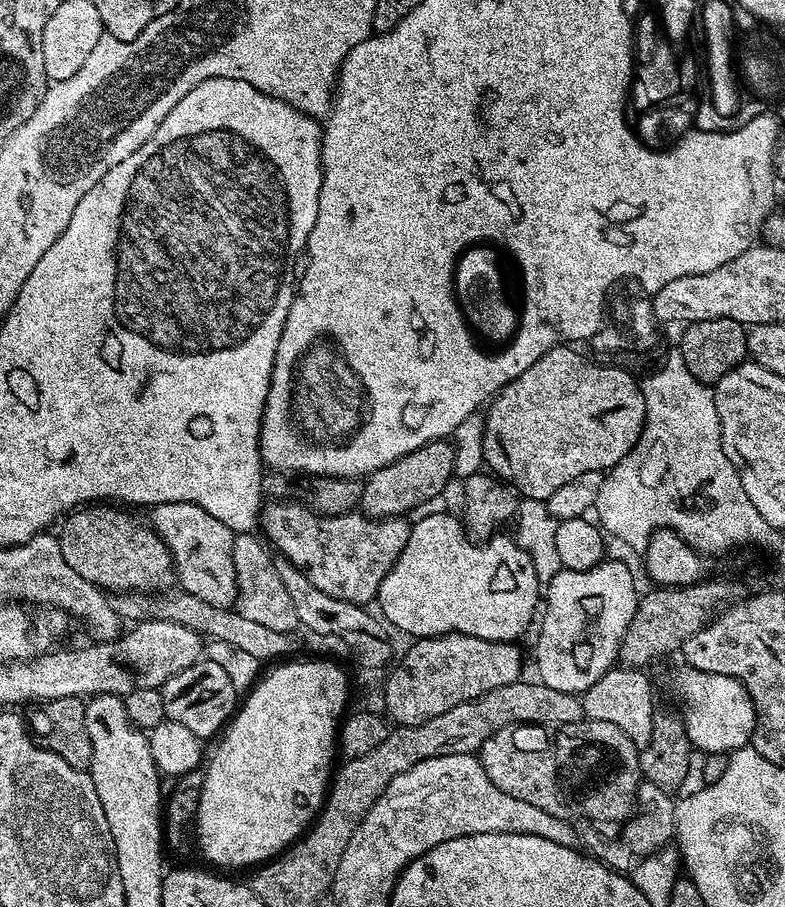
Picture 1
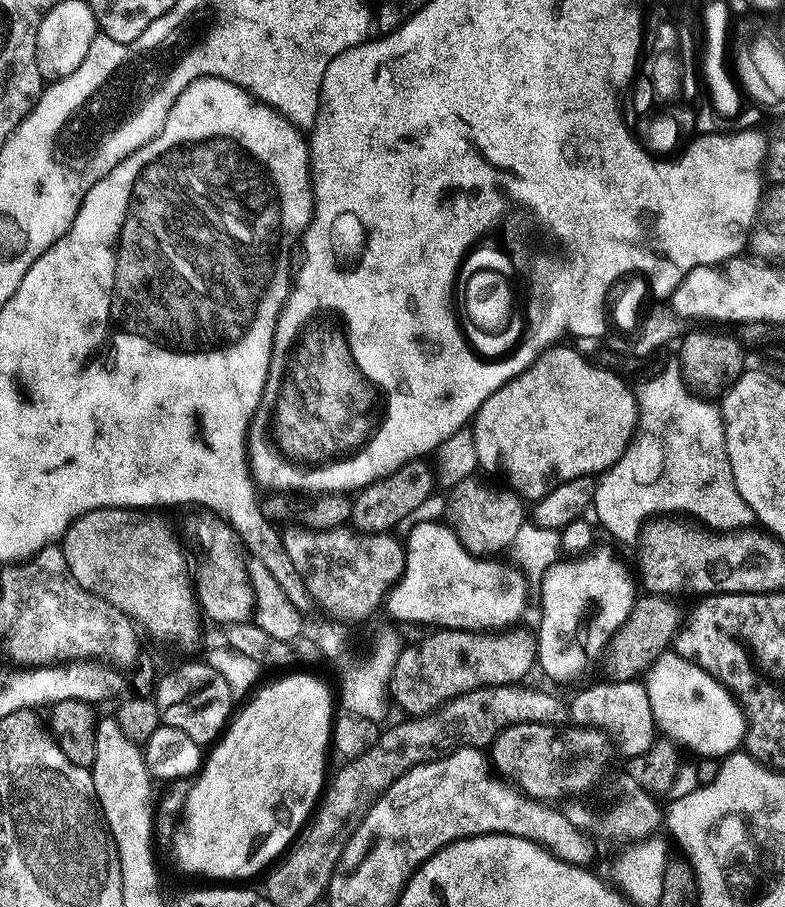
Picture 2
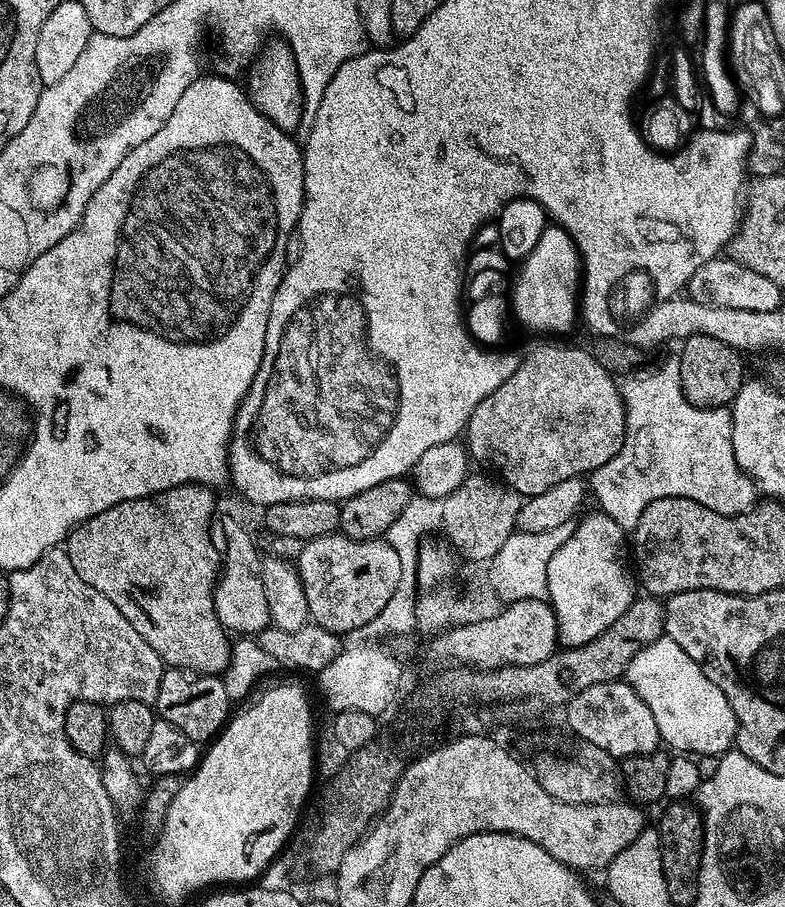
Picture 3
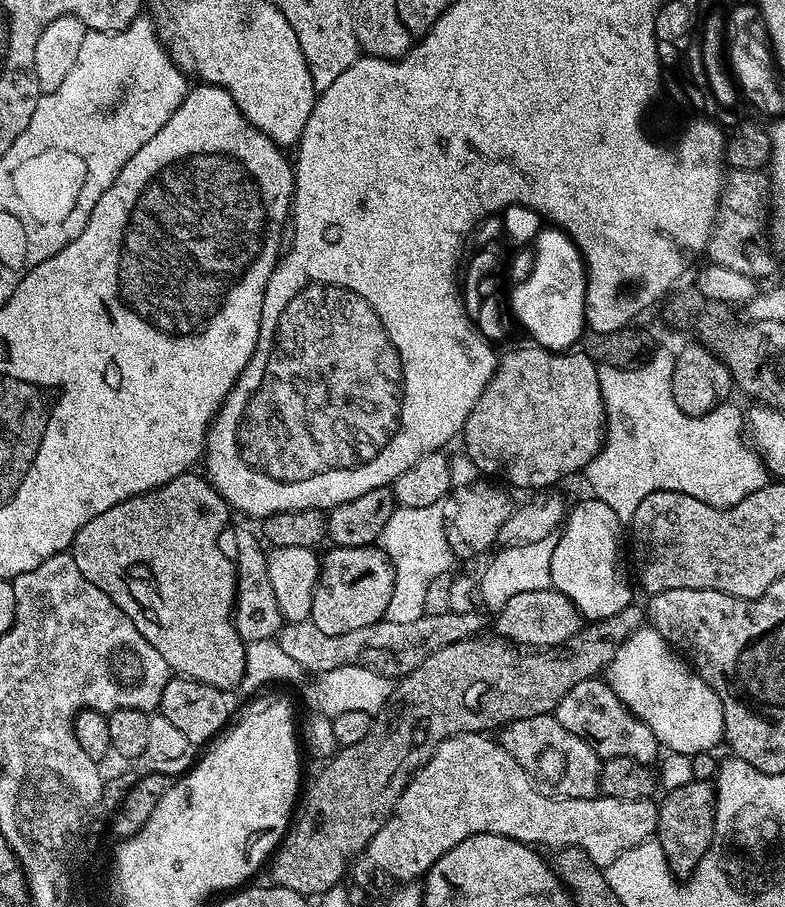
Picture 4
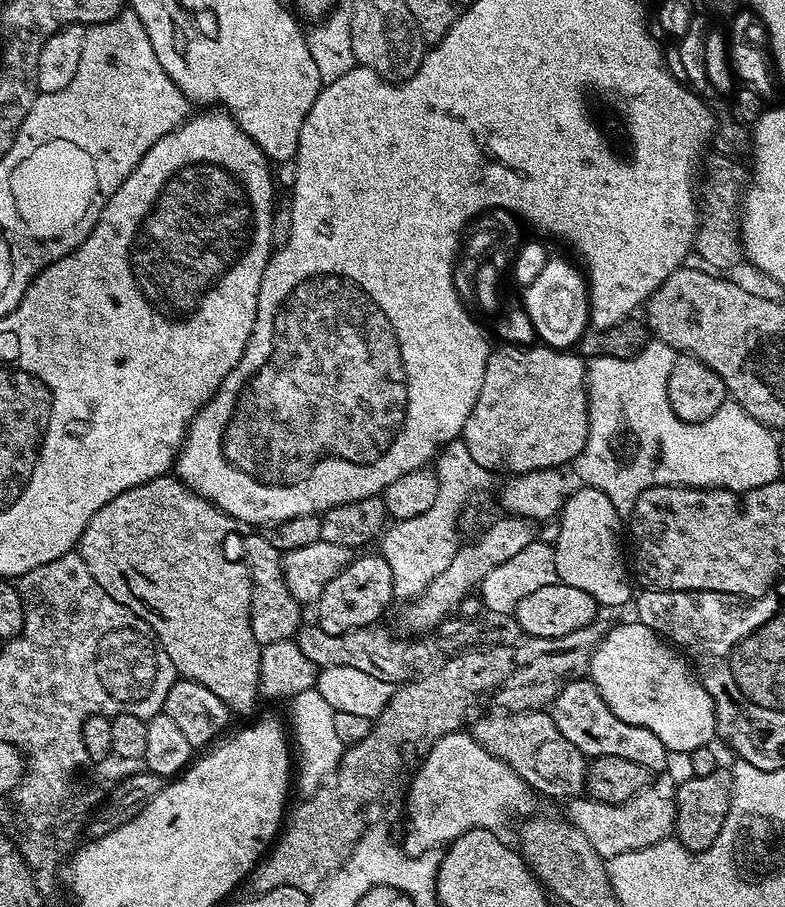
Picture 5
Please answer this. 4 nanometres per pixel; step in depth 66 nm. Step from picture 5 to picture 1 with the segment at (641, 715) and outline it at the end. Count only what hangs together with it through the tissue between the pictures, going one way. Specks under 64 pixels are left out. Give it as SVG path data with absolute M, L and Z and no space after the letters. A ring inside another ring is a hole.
M684 666L676 676L676 688L688 709L682 723L688 731L688 741L701 753L733 753L751 741L756 726L756 708L744 685L733 676L719 676L713 672L699 672L697 668ZM701 748L701 749L700 749Z

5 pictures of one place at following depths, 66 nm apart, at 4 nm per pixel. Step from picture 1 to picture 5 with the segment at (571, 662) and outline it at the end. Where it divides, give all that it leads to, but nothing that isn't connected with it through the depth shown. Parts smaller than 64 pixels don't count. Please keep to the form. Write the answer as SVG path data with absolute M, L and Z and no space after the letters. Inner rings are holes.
M587 486L577 489L577 492L576 489L569 491L564 507L558 515L560 533L557 534L556 540L554 539L556 575L559 583L569 584L590 594L590 598L594 598L597 605L620 608L634 596L633 581L626 567L626 552L625 549L624 552L620 549L622 517L618 510L614 510L614 502L610 502L610 498L602 494L602 490Z

